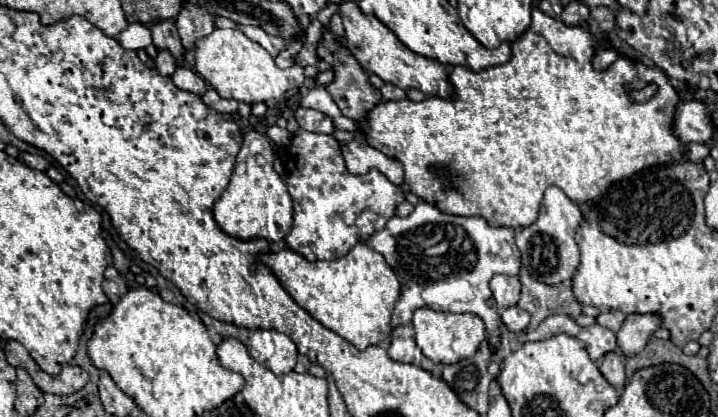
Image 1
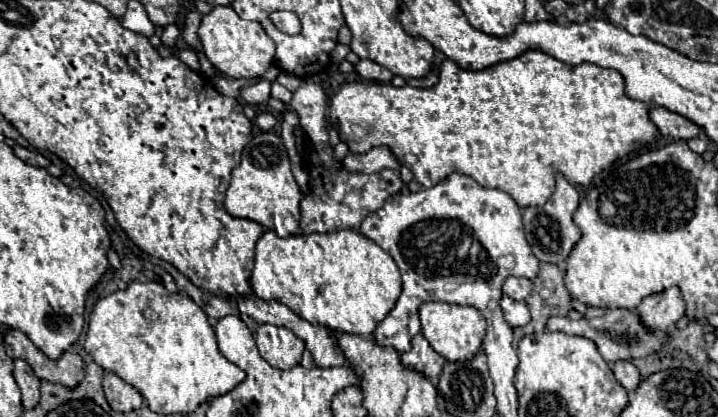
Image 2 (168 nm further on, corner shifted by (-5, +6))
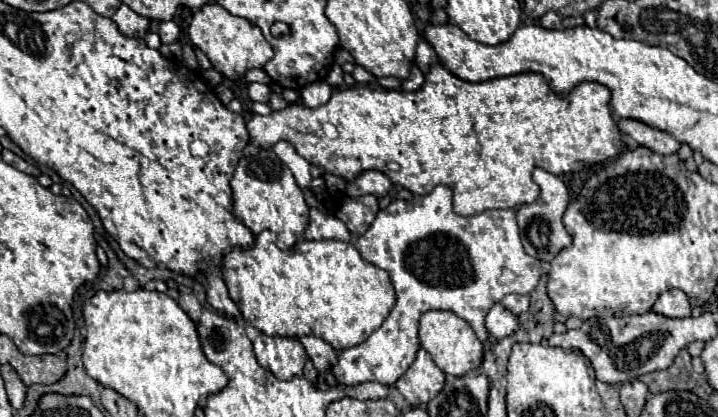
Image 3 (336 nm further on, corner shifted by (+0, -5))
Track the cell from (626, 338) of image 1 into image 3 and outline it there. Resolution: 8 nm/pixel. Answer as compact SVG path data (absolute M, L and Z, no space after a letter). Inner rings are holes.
M668 290L656 300L656 304L652 306L652 312L666 316L666 318L688 318L692 308L690 308L684 292Z

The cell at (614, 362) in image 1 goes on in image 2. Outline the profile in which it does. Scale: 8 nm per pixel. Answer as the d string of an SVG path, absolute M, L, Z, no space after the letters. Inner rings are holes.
M617 361L617 363L613 363L613 373L615 373L615 379L617 379L629 393L633 393L633 391L637 389L637 385L641 383L639 369L637 369L631 361Z

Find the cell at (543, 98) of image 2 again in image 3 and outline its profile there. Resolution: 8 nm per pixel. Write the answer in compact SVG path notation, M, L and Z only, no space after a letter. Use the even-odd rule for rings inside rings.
M442 64L430 68L418 92L370 90L364 84L356 84L346 90L334 90L330 100L314 110L290 104L270 116L254 114L248 122L248 132L250 142L260 148L274 146L280 140L292 142L298 154L310 164L318 164L326 172L346 180L372 168L388 174L392 182L414 194L428 194L438 184L452 186L454 212L460 216L480 214L490 208L520 208L522 204L536 202L540 198L540 188L532 182L532 170L536 166L554 176L576 174L596 162L612 160L626 148L610 110L610 90L604 84L582 82L566 96L558 96L538 72L522 72L472 84L450 74ZM388 160L398 162L400 170L384 170Z

